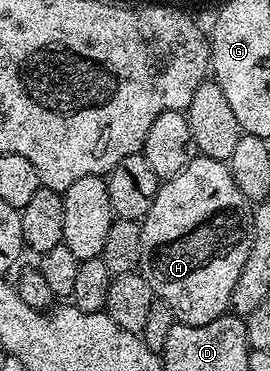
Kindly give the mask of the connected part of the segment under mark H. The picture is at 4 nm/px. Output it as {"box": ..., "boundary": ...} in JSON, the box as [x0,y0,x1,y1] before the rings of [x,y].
{"box":[138,157,252,325],"boundary":[[[202,157],[192,158],[181,173],[160,182],[157,197],[149,213],[141,221],[141,261],[138,274],[149,281],[155,299],[165,301],[176,320],[189,325],[209,325],[217,317],[228,314],[233,285],[245,269],[251,248],[252,204],[237,189],[227,163]]]}

